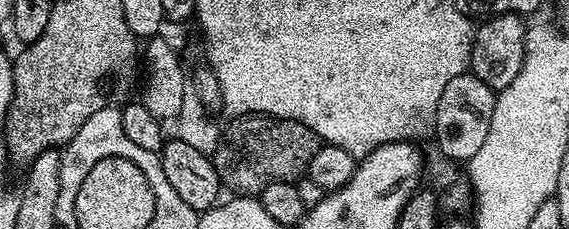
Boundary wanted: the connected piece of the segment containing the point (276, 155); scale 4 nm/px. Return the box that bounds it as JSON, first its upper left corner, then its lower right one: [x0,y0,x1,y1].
[212,114,320,196]

